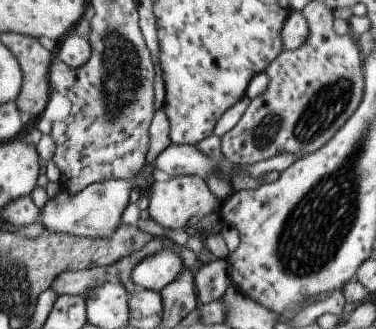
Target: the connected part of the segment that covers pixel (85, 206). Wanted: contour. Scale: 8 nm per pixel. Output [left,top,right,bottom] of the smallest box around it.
[38,162,155,238]

